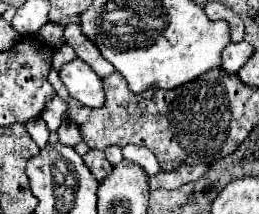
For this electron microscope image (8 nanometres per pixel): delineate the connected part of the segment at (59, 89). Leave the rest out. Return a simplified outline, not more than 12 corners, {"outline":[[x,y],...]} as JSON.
{"outline":[[51,68],[47,80],[63,100],[69,100],[69,92],[59,80],[55,68]]}

